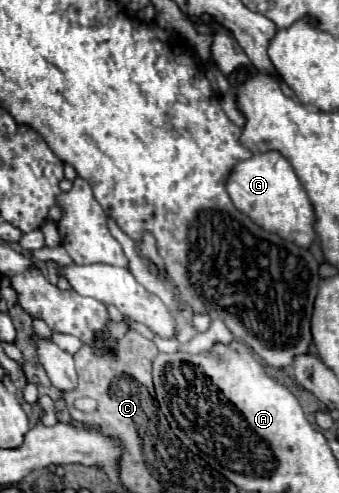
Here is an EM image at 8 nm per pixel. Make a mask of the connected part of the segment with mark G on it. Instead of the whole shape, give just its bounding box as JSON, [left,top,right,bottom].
[226,152,314,248]

